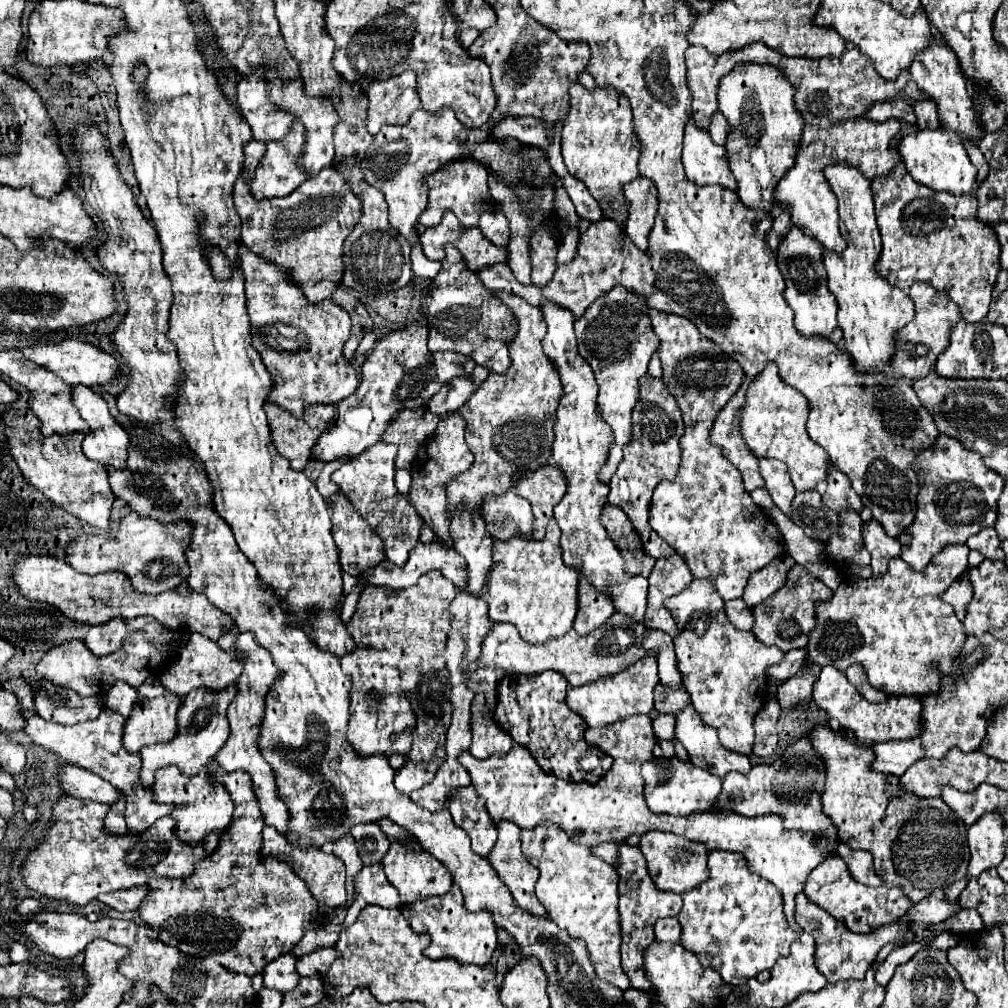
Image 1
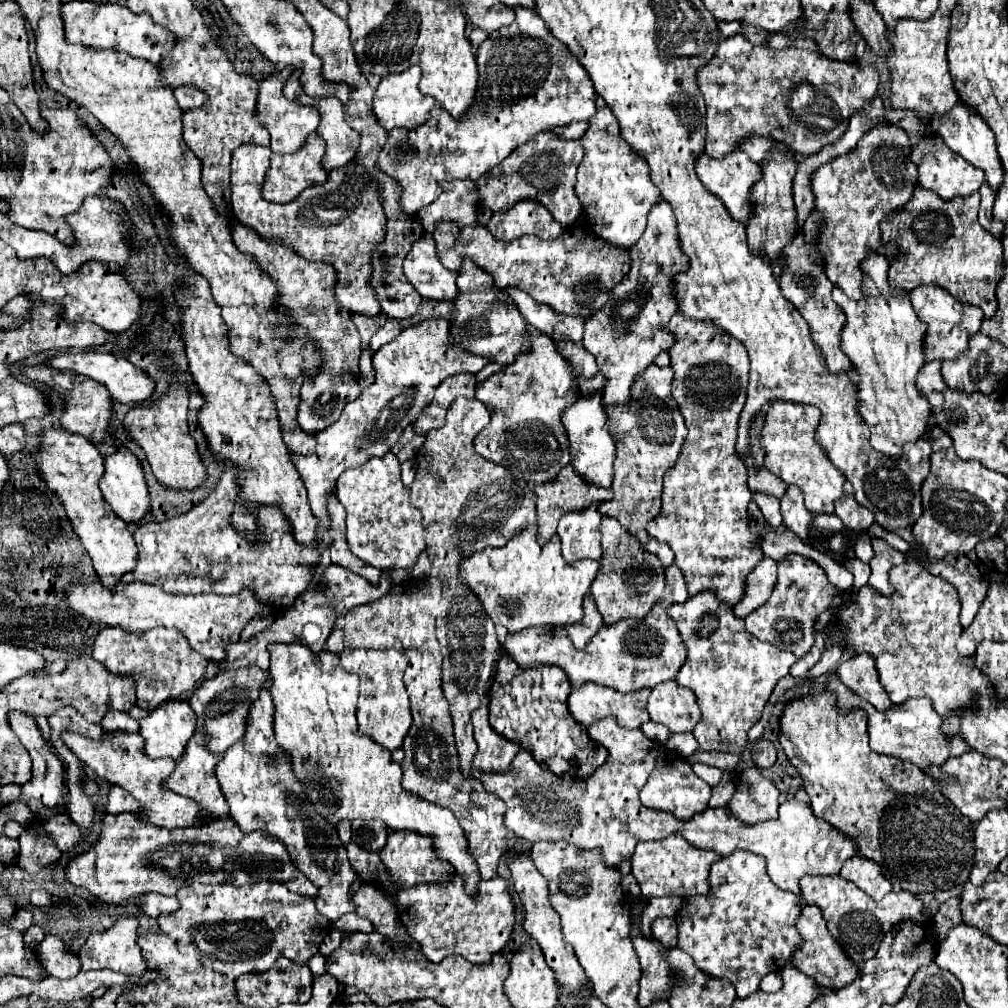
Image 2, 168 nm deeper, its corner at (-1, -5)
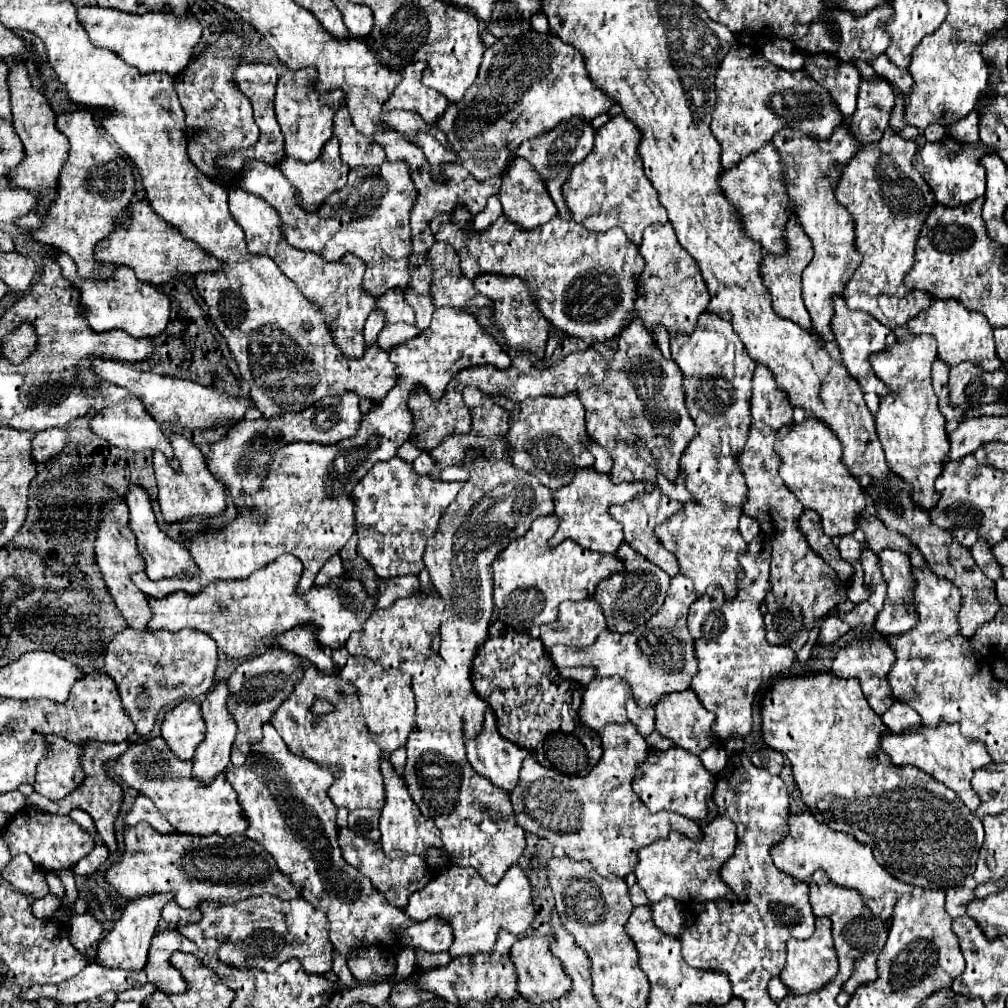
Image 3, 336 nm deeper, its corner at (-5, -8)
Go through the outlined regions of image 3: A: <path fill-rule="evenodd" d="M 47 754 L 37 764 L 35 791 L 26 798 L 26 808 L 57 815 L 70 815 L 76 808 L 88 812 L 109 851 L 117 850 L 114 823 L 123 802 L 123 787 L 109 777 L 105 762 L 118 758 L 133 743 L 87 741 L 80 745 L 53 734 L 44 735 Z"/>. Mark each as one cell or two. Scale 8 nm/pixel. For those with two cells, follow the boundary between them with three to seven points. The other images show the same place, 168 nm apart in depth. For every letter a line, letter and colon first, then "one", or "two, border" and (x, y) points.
A: two, border (79, 745), (78, 760), (84, 772), (83, 779), (69, 793), (56, 800), (35, 791)

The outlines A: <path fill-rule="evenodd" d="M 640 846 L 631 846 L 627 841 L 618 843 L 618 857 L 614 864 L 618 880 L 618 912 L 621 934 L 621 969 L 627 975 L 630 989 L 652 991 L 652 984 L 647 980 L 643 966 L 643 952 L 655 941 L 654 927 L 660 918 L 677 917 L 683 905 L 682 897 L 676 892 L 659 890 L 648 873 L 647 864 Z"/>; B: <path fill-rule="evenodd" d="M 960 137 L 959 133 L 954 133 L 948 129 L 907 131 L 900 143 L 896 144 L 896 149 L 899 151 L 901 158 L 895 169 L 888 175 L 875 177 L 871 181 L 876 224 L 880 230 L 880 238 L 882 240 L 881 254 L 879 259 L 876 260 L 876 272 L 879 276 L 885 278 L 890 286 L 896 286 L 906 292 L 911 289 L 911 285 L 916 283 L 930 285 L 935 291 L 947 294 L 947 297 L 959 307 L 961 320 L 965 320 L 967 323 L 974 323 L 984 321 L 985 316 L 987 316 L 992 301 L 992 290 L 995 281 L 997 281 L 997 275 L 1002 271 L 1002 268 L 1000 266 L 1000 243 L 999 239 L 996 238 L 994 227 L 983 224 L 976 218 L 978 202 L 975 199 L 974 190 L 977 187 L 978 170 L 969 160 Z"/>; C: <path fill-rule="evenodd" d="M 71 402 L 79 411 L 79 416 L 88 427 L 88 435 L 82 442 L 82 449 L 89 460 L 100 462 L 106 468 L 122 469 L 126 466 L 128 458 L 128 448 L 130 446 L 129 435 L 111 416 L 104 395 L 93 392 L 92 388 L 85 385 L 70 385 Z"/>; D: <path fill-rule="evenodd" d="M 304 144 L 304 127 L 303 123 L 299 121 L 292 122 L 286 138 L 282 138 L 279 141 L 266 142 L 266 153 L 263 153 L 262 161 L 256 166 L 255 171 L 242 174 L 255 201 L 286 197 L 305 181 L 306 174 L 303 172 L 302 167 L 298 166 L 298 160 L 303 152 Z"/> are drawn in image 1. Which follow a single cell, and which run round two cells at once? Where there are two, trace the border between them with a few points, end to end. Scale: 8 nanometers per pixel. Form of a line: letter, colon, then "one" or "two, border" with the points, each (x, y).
A: one
B: two, border (900, 158), (906, 171), (916, 181), (932, 189), (954, 195), (973, 191)
C: one
D: one

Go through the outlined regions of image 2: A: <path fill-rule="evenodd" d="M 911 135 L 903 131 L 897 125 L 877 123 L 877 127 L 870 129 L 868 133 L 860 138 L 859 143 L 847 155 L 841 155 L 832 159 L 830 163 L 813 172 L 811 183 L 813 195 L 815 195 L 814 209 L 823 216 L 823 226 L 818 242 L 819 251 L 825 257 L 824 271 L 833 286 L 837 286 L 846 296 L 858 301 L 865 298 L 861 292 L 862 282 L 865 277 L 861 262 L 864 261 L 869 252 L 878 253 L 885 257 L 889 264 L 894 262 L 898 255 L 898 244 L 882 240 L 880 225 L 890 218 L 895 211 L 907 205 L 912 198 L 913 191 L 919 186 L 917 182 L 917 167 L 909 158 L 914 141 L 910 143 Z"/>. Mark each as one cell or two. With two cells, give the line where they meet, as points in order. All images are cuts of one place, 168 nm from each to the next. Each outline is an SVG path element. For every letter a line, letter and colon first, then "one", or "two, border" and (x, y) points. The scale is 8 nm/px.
A: one

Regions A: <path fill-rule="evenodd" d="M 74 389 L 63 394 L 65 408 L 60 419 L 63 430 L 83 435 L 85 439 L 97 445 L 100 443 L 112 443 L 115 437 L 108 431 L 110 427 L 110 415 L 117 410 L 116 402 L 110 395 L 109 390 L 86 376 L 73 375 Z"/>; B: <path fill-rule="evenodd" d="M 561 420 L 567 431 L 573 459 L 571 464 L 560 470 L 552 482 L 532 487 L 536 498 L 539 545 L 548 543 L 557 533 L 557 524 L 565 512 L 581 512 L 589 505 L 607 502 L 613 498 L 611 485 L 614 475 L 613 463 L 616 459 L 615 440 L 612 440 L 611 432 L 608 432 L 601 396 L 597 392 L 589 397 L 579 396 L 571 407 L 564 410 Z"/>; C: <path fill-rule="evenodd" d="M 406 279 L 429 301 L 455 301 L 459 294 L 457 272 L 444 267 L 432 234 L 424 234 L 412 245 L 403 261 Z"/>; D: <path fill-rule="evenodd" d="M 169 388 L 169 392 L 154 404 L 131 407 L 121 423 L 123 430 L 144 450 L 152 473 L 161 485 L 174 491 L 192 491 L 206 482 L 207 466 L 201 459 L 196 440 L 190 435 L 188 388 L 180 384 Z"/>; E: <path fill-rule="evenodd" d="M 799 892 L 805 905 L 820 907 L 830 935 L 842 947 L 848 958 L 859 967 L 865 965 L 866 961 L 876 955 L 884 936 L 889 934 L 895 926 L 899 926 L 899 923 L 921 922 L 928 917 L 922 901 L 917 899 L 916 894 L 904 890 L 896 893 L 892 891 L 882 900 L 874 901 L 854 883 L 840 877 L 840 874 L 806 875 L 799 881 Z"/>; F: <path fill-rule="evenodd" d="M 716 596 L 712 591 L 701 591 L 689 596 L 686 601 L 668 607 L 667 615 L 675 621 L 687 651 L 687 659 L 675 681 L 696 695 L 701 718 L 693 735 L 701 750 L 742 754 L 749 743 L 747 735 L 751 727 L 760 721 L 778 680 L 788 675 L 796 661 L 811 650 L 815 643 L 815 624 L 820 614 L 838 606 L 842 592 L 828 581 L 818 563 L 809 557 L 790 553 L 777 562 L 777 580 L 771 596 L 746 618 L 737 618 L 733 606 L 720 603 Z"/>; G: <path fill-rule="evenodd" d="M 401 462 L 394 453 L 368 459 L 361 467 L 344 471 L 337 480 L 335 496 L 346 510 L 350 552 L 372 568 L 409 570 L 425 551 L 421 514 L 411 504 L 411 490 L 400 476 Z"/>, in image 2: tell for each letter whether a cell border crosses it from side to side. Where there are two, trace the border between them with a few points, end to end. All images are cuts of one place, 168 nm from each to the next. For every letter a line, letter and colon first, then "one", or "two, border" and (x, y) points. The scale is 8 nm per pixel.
A: one
B: two, border (571, 464), (571, 467), (586, 481), (594, 485), (610, 488)
C: one
D: one
E: one
F: two, border (744, 618), (744, 626), (758, 638), (773, 643), (782, 650), (789, 650), (799, 657)
G: one

